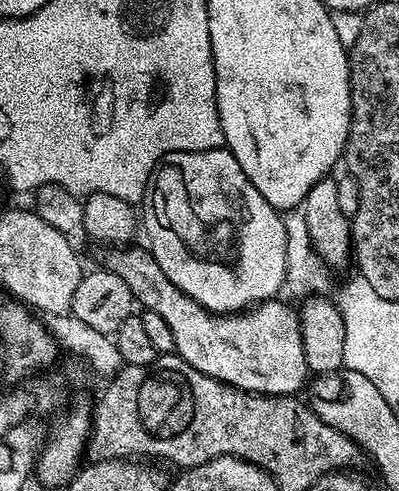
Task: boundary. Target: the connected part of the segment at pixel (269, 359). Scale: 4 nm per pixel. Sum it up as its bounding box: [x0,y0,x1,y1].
[106,248,310,396]

